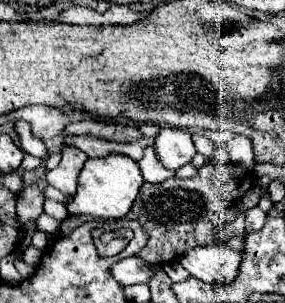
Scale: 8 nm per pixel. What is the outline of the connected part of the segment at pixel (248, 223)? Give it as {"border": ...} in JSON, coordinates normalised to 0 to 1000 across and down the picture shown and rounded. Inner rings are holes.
{"border":[[[888,683],[874,696],[860,696],[860,762],[909,762],[930,743],[930,716],[937,703],[916,683]]]}

